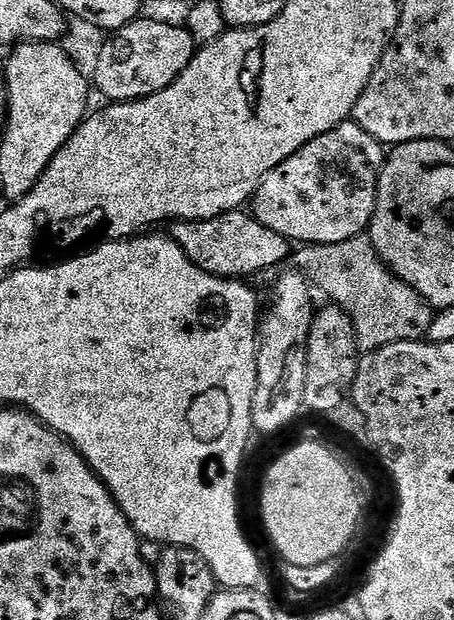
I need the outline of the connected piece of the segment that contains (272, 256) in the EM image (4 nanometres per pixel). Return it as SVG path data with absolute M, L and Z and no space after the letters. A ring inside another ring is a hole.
M245 209L233 210L212 220L175 221L170 228L169 237L173 238L176 244L180 244L180 248L184 248L191 260L200 268L204 268L204 272L214 274L217 278L250 280L253 274L280 265L292 254L290 239L280 236L280 232L272 232L272 228L264 228L264 224L260 224L260 220L256 220L253 213Z

